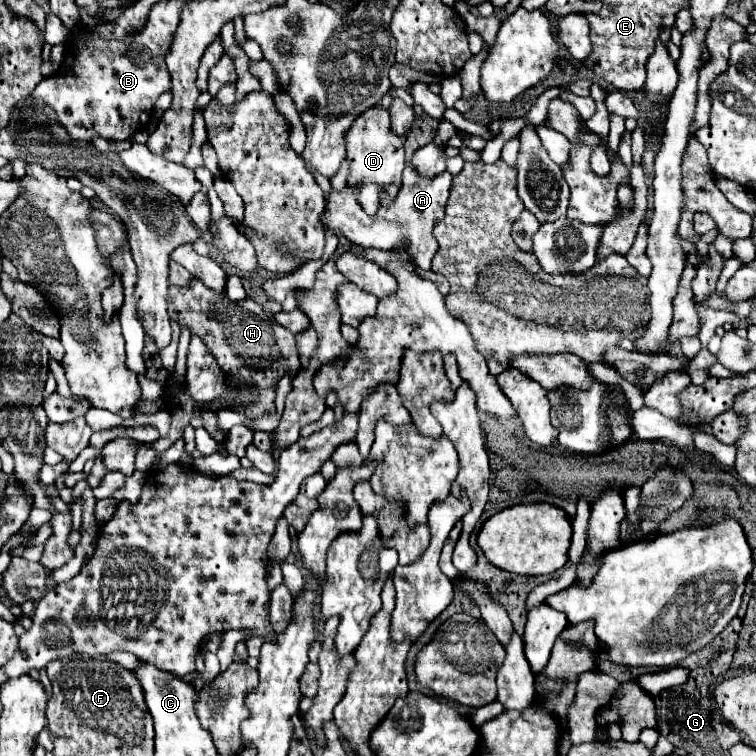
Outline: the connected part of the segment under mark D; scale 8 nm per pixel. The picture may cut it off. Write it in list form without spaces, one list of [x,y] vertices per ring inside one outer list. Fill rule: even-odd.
[[[370,107],[362,115],[356,117],[348,131],[348,147],[346,147],[346,159],[350,161],[350,175],[348,183],[360,189],[360,205],[368,215],[374,215],[380,207],[380,191],[388,191],[390,195],[396,195],[402,183],[402,171],[404,171],[404,143],[402,139],[390,129],[390,113],[384,107]]]

